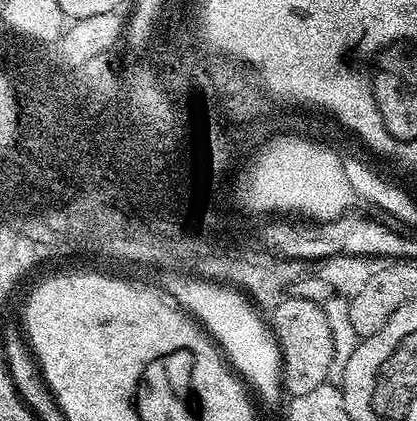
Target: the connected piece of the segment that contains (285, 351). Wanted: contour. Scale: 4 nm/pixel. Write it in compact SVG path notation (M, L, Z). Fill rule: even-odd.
M286 297L271 311L271 330L281 350L281 381L290 396L311 393L329 382L329 370L335 353L331 328L327 326L324 306L310 299Z

